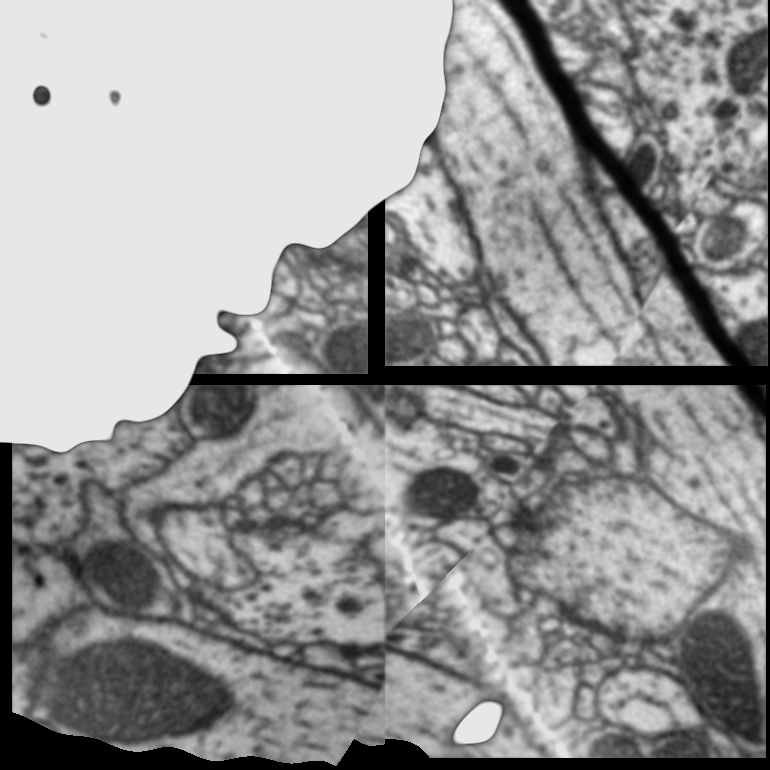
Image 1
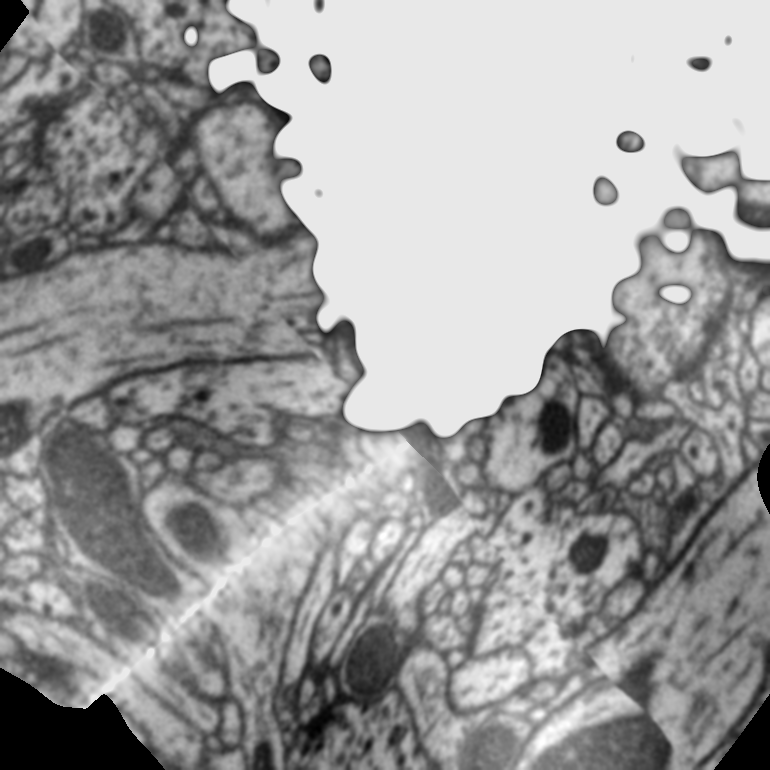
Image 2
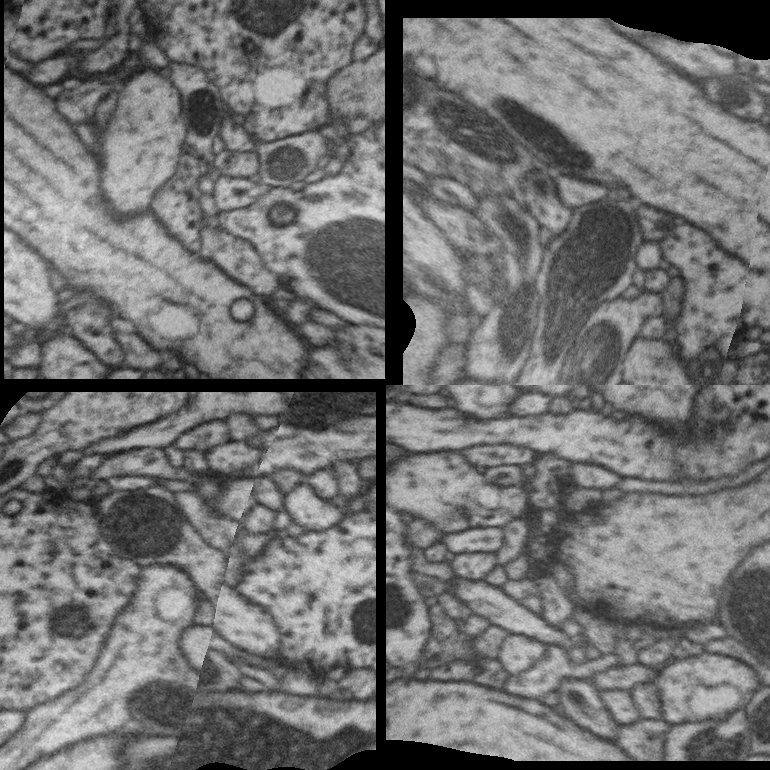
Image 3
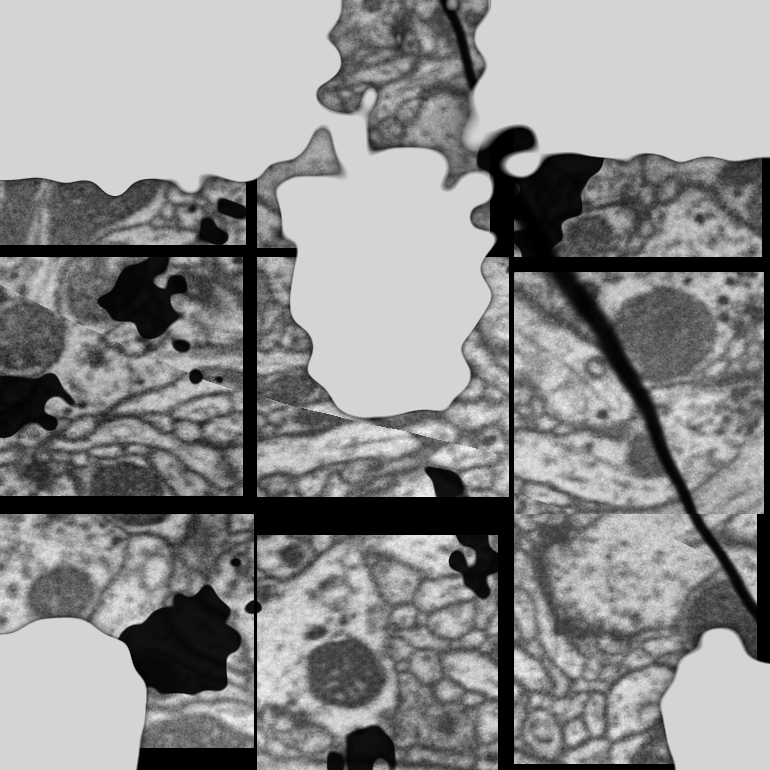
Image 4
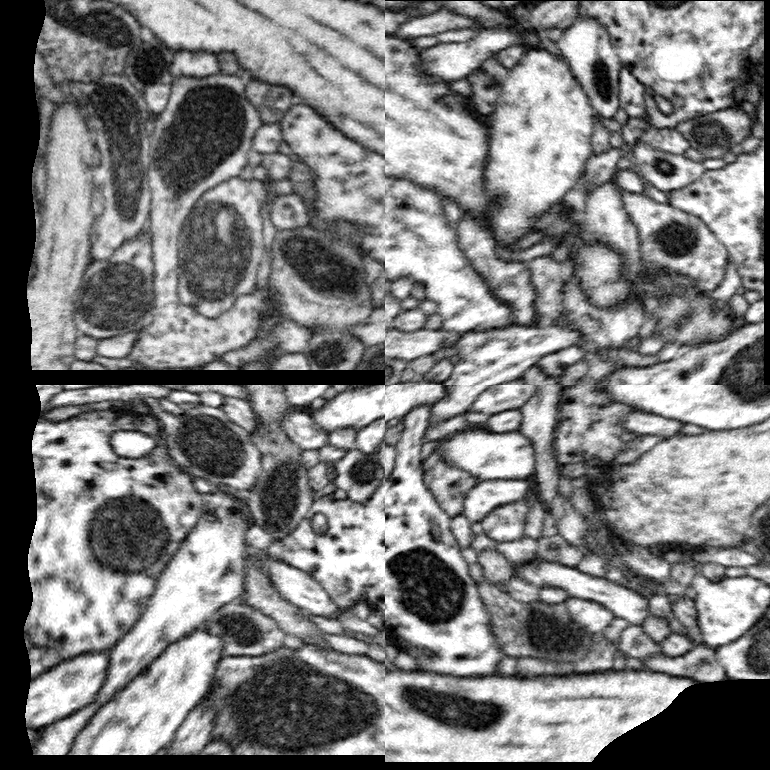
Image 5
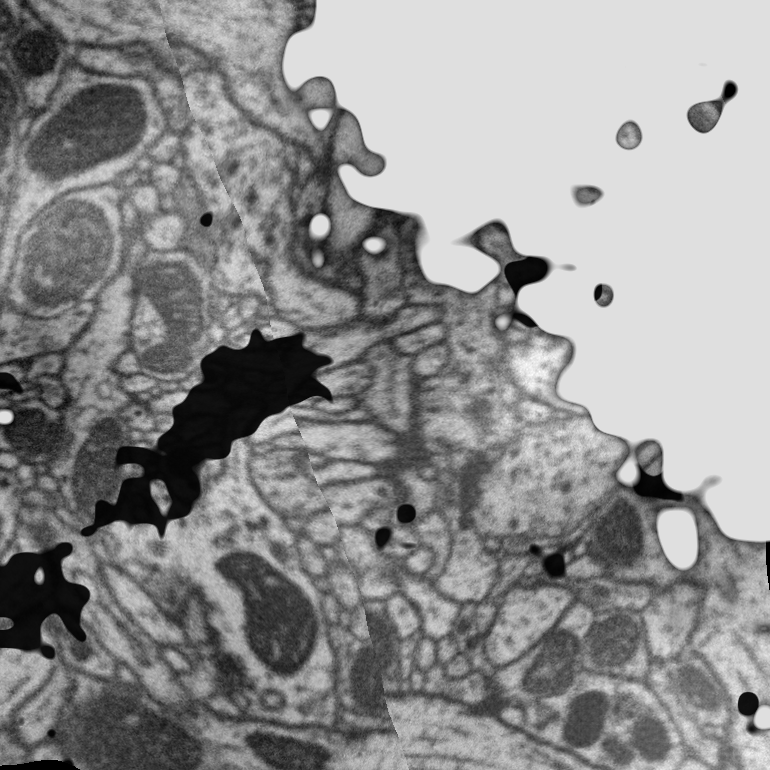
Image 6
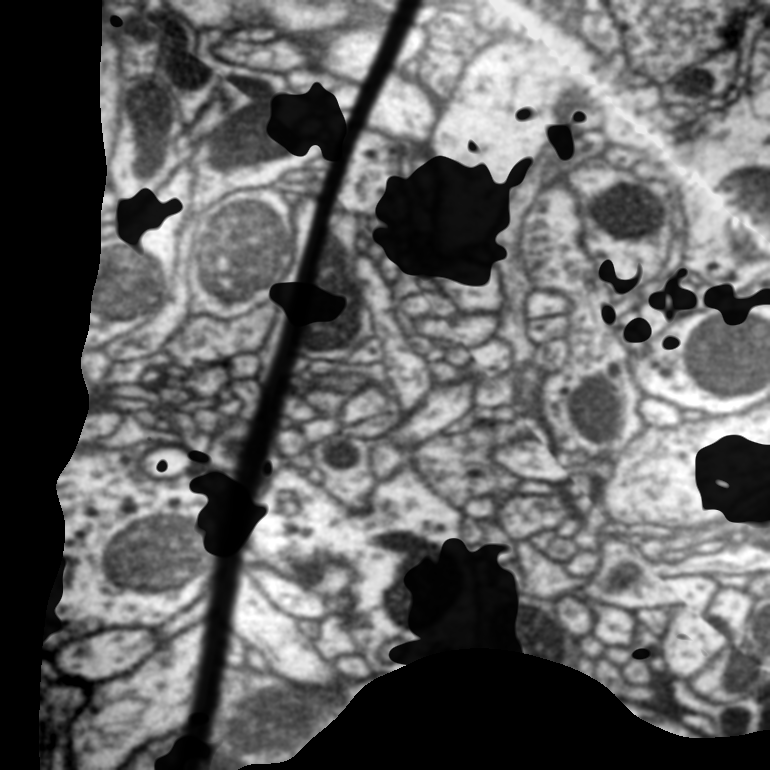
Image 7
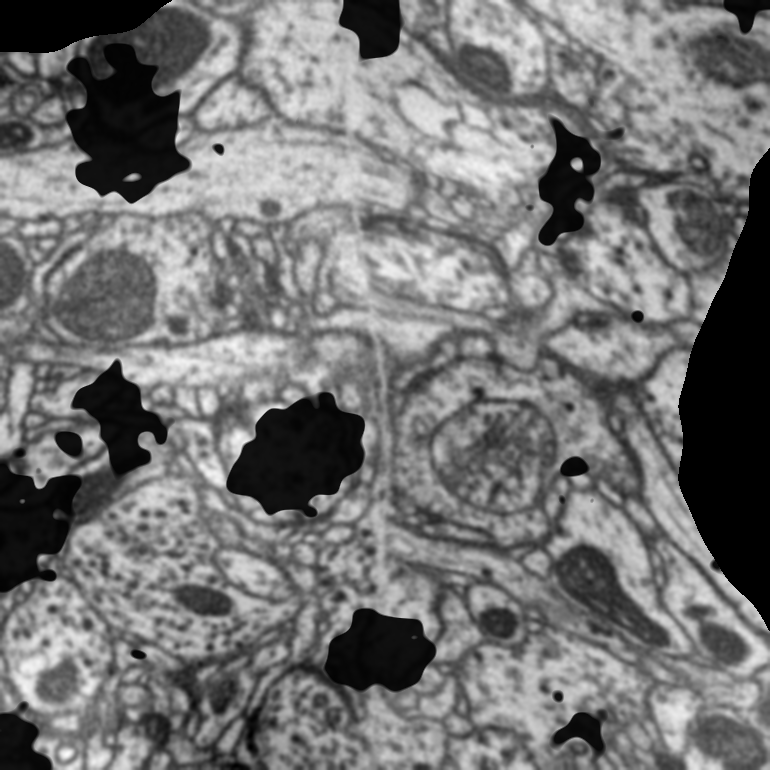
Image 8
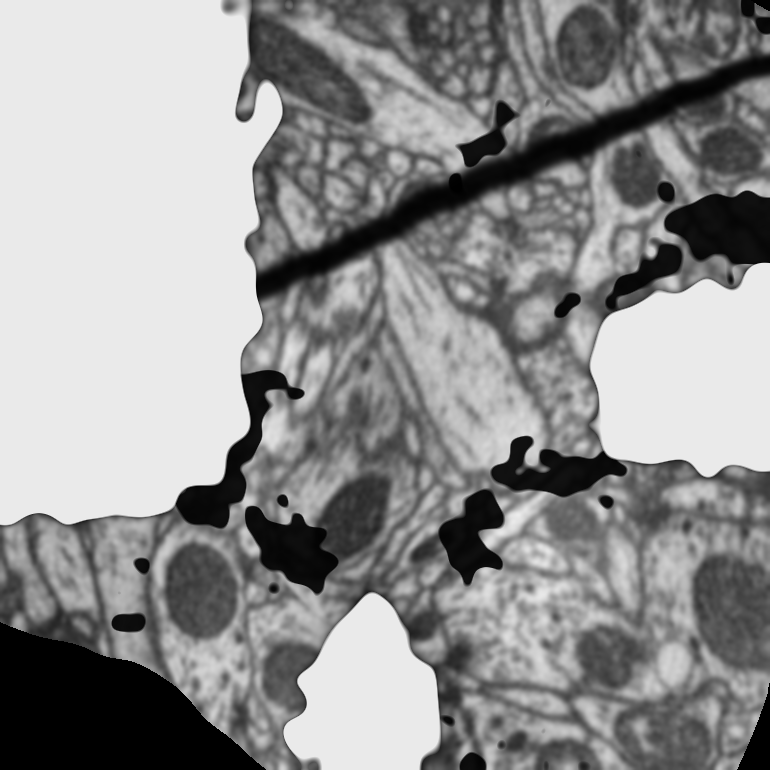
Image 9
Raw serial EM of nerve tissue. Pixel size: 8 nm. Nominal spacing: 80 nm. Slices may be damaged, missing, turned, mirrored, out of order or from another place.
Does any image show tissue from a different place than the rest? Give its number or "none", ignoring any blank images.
8

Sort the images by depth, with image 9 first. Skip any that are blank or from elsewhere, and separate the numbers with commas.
9, 7, 6, 5, 4, 3, 2, 1

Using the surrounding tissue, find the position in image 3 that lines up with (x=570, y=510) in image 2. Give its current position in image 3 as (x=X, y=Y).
(x=396, y=566)

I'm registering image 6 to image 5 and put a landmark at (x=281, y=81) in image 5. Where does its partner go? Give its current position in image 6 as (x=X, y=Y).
(x=179, y=48)

